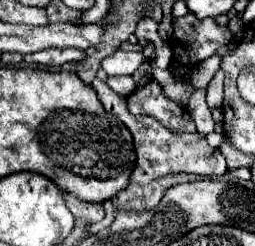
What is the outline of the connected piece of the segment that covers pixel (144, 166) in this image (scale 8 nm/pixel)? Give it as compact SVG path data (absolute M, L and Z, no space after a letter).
M94 79L92 81L94 91L98 93L98 99L102 101L104 109L114 113L134 135L134 149L138 155L136 167L132 171L130 181L132 183L150 183L158 177L170 175L170 173L194 173L194 175L204 175L204 177L218 177L224 175L228 171L226 167L226 159L218 149L212 149L204 137L200 137L198 133L192 135L180 135L180 133L172 133L168 131L160 121L156 121L154 117L148 115L132 115L126 107L126 99L120 97L118 93L114 93L104 81Z

